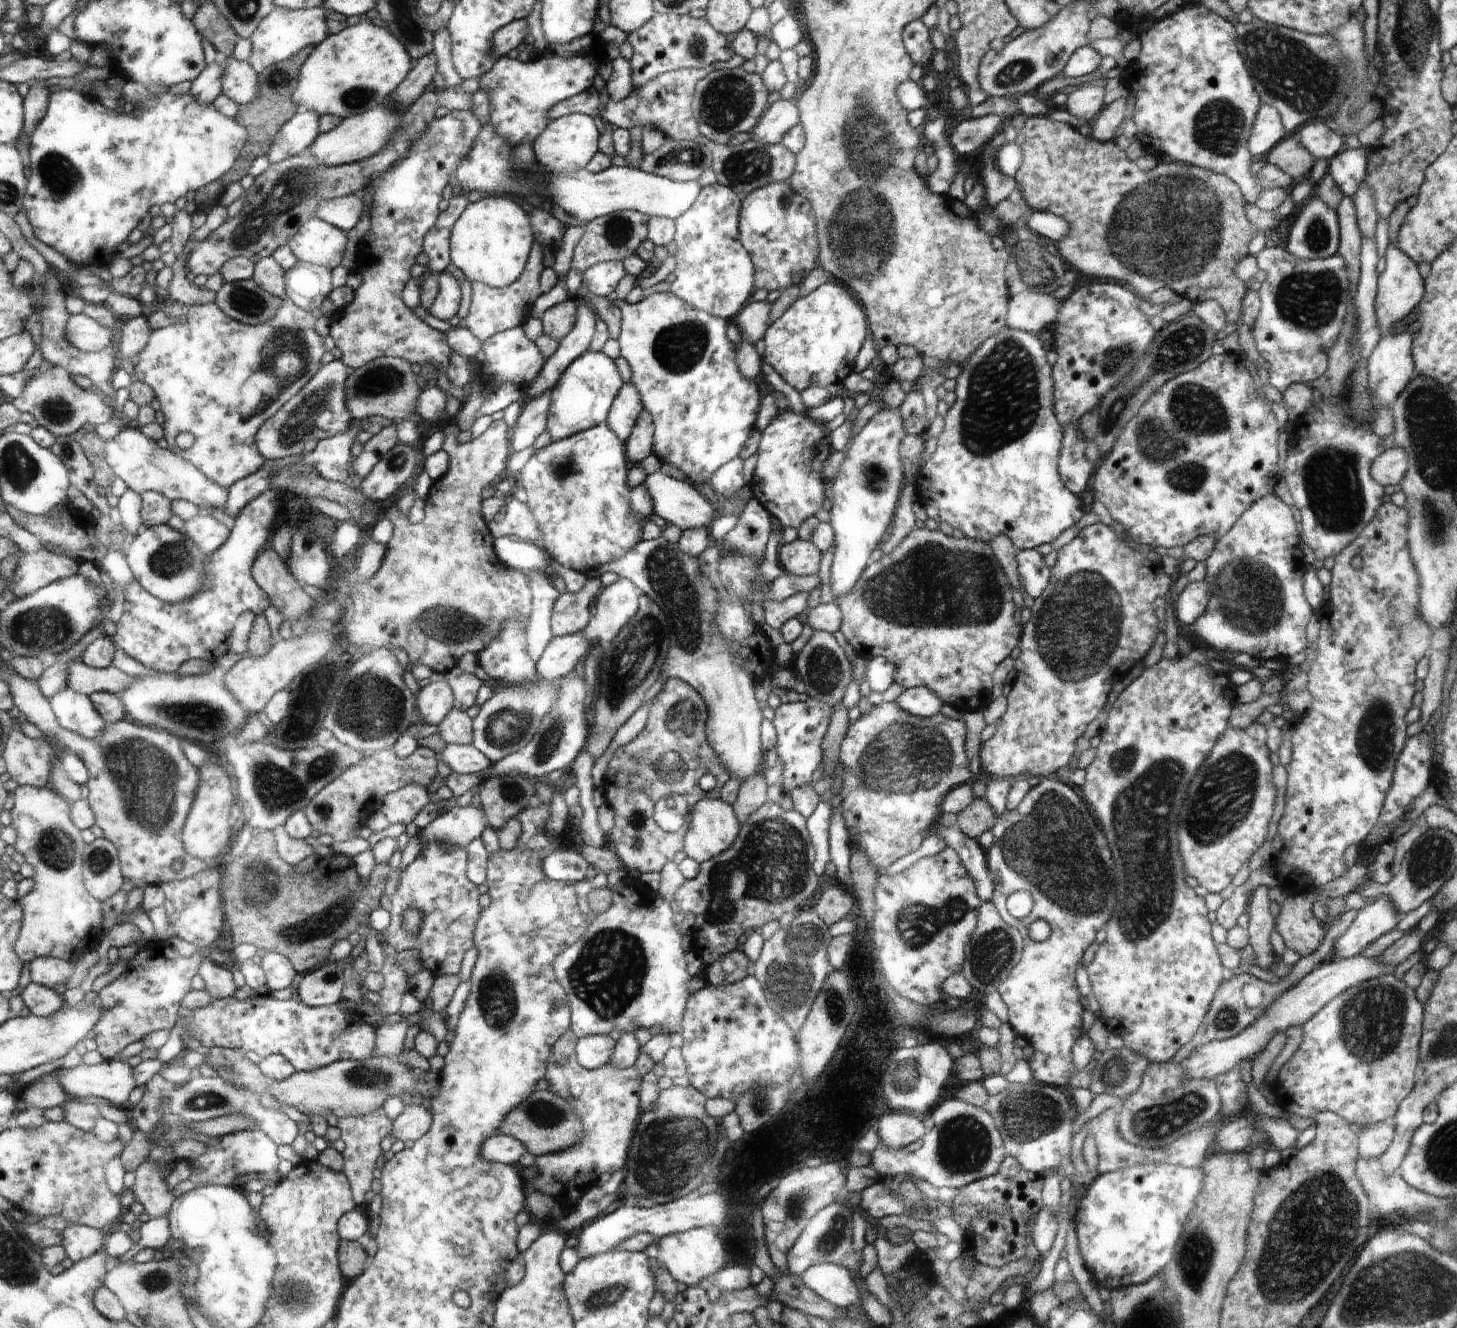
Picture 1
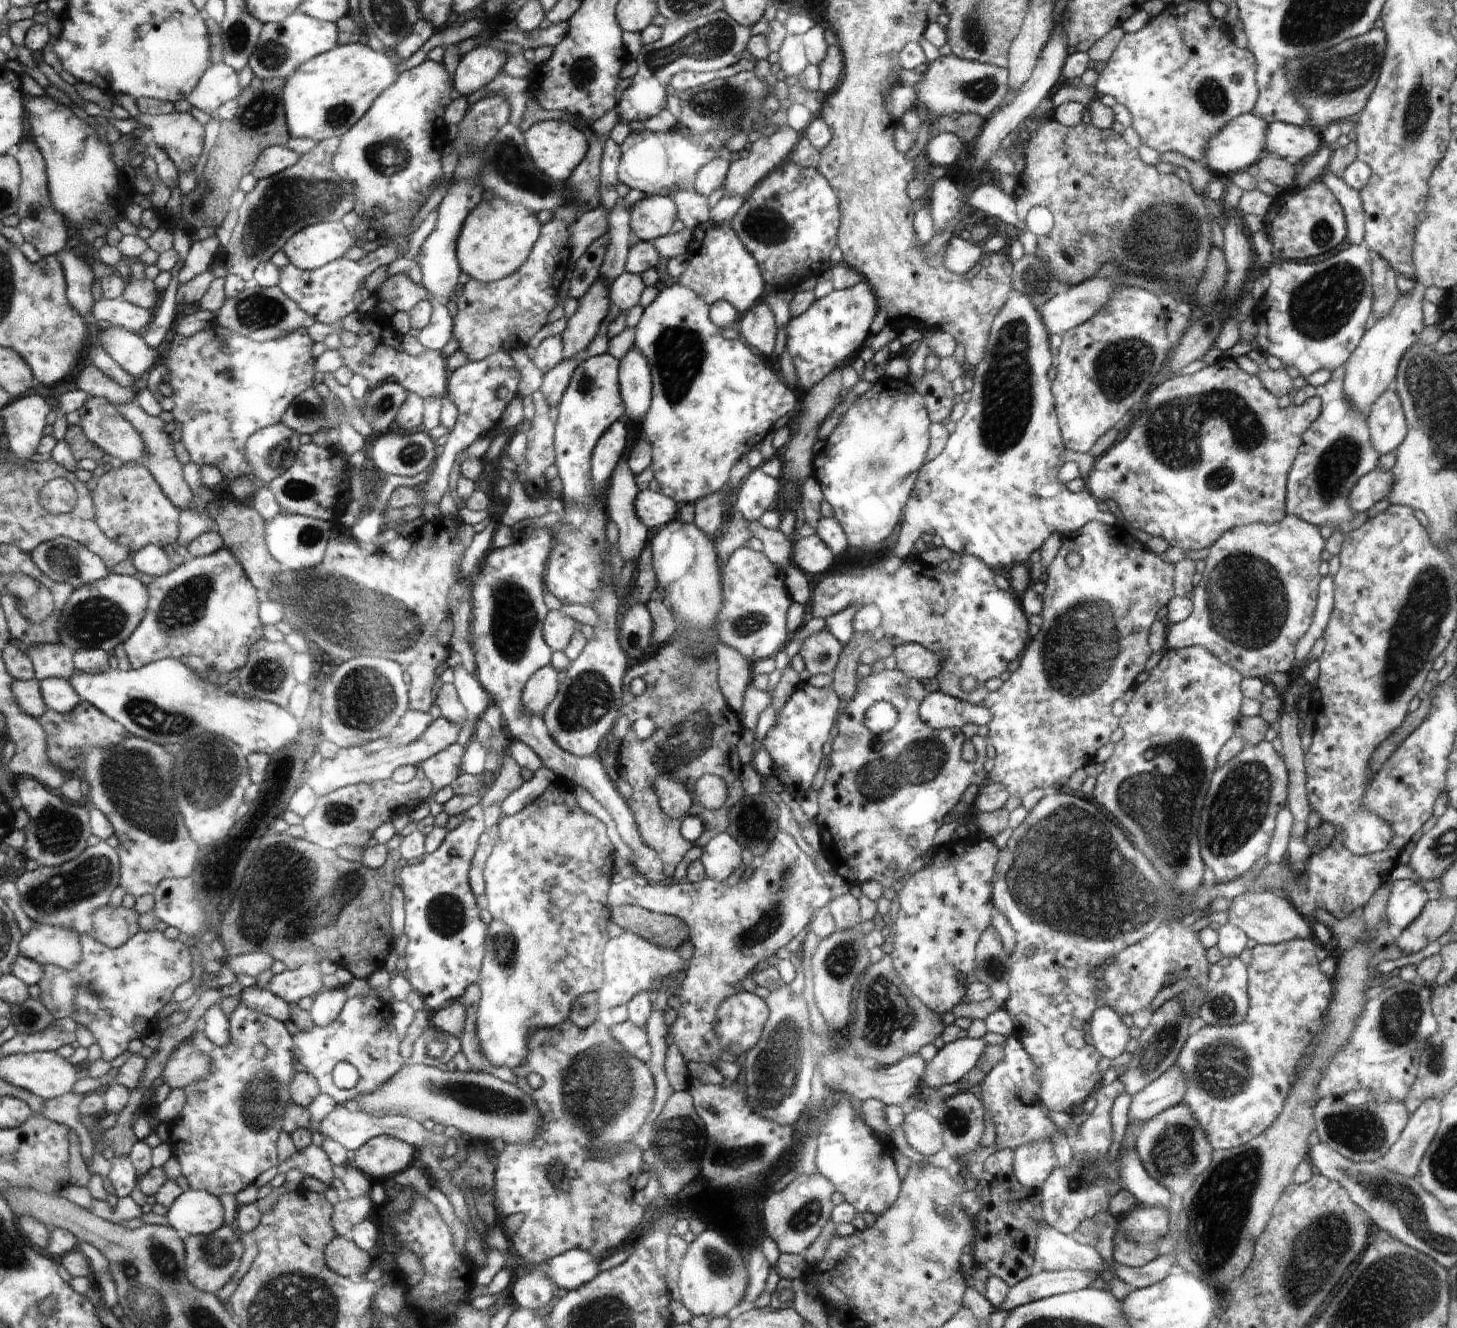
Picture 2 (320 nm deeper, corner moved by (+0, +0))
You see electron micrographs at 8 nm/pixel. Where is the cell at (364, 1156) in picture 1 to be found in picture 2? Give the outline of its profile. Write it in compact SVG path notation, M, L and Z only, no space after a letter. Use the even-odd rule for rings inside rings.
M368 1197L340 1200L333 1206L332 1224L337 1236L348 1236L352 1228L374 1214L372 1202Z

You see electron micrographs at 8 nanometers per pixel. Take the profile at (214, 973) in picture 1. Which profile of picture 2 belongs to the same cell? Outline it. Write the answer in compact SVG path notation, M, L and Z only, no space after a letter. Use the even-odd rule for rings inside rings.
M256 986L247 987L237 998L239 1001L244 1001L252 1010L278 1018L282 1022L292 1022L289 1003L268 990L260 990Z

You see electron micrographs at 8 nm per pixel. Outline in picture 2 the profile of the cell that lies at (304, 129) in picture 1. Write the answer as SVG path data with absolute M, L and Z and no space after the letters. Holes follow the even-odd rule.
M272 145L257 158L252 176L258 181L290 168L300 160L301 154L282 145Z

